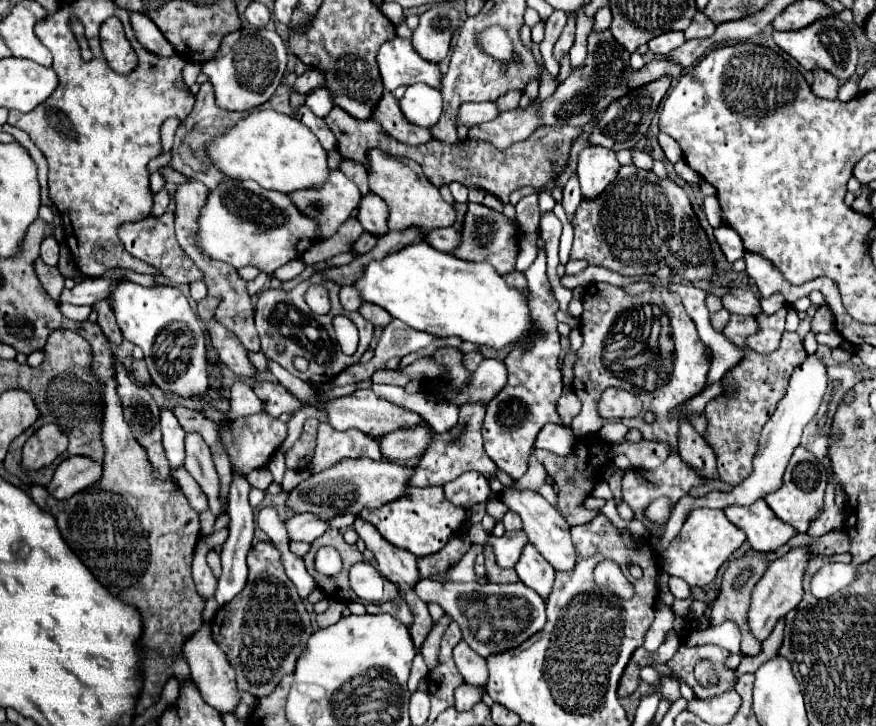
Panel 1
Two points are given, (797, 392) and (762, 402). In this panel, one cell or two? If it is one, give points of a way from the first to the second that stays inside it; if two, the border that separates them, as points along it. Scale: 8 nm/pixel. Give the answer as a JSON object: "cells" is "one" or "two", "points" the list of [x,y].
{"cells":"two","points":[[755,456],[759,447],[759,438],[761,437],[763,426],[766,425],[769,418],[776,412],[778,403],[783,399],[785,385]]}

